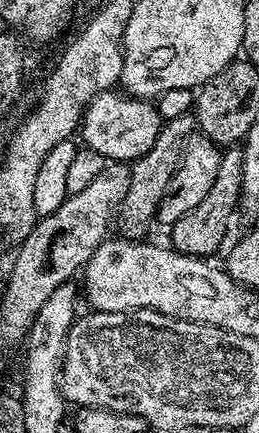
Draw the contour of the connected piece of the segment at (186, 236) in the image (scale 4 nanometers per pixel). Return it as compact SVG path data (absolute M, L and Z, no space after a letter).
M229 147L222 152L219 171L215 175L215 183L207 196L199 203L199 207L187 211L183 219L171 226L173 233L172 248L179 252L193 254L194 257L208 258L225 241L229 233L229 220L233 212L241 205L241 184L243 183L243 148Z

